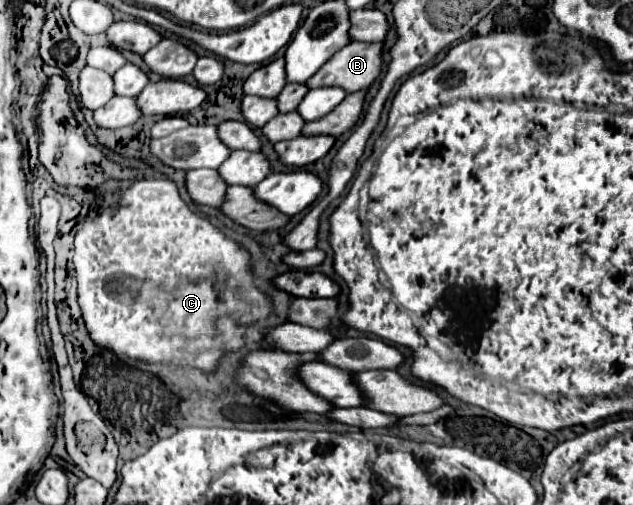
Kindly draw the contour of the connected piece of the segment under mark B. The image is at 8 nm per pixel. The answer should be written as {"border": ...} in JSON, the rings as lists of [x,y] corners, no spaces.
{"border":[[[351,42],[347,44],[343,50],[339,50],[339,54],[335,54],[335,58],[327,60],[327,66],[321,66],[311,80],[305,82],[307,88],[323,88],[323,86],[339,86],[343,90],[347,90],[347,94],[359,92],[363,88],[367,88],[381,72],[381,42]]]}

